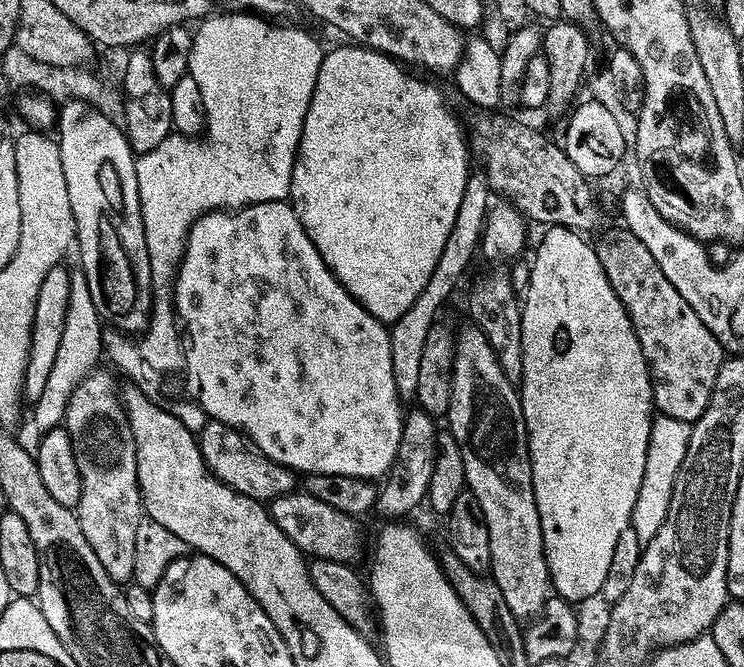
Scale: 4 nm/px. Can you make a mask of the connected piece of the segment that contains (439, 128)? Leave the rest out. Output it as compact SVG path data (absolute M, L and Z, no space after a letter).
M348 46L352 48L336 48L333 52L329 51L322 62L322 70L318 74L318 86L314 86L314 98L310 110L306 114L306 126L302 130L302 142L300 143L300 153L296 155L296 165L294 166L294 178L292 179L292 194L290 203L295 208L298 218L302 222L302 226L306 230L306 234L310 234L310 242L314 242L314 246L318 250L318 254L322 254L322 258L326 262L326 266L330 266L330 270L338 278L338 282L342 282L342 286L349 292L356 301L358 301L364 309L367 310L374 318L381 320L385 326L396 324L402 318L402 314L406 314L406 310L410 310L410 306L414 306L414 302L418 302L418 298L422 294L422 290L426 290L426 286L430 282L430 278L434 278L434 270L438 270L438 258L442 258L442 250L446 250L446 242L450 242L450 234L454 230L454 222L458 222L458 210L462 210L462 198L466 194L466 186L470 175L470 167L468 168L468 152L470 156L470 144L466 139L466 128L460 125L460 120L454 113L448 109L448 104L444 101L444 96L432 84L427 84L424 80L419 80L416 76L411 76L407 72L409 69L405 67L399 60L394 60L390 56L384 55L382 52L376 52L372 48L363 46Z

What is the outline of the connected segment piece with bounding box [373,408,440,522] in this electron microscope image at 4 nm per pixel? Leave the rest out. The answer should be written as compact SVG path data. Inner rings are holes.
M415 409L405 417L403 440L399 446L399 457L390 473L390 484L381 489L380 496L373 508L384 522L398 522L408 518L420 504L427 501L430 481L434 474L434 462L437 460L437 446L440 430L437 421L423 409Z

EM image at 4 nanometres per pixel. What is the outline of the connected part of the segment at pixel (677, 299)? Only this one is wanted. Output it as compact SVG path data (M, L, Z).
M612 232L601 244L597 243L595 249L602 262L602 270L606 270L610 286L614 286L614 294L618 294L622 306L626 306L634 330L642 342L648 370L652 373L655 411L662 416L678 418L678 422L696 424L710 406L718 374L726 359L723 346L718 338L714 338L714 334L710 334L710 330L706 330L706 322L702 322L702 318L694 314L690 302L686 302L686 298L682 298L682 294L678 294L678 290L670 284L670 278L666 278L662 266L658 266L654 254L650 254L650 250L646 248L646 242L639 240L633 232Z

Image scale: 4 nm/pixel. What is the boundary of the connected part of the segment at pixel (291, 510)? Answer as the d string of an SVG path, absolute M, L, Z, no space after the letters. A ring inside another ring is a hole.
M297 490L291 496L271 501L270 511L278 530L282 530L282 534L286 534L286 538L290 538L305 557L348 564L360 548L360 528L356 525L359 523L342 514L342 510L334 510L334 506L326 506L326 502L318 502L318 498L309 496L307 491Z

